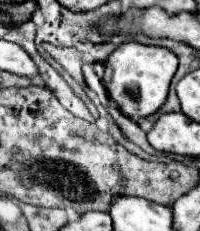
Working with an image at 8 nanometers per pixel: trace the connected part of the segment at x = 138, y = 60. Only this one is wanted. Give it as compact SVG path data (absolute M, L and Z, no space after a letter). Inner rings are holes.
M131 40L119 44L117 50L105 60L103 82L109 96L115 100L117 108L133 120L145 118L163 106L175 72L177 72L177 56L171 50L161 46L145 46Z

